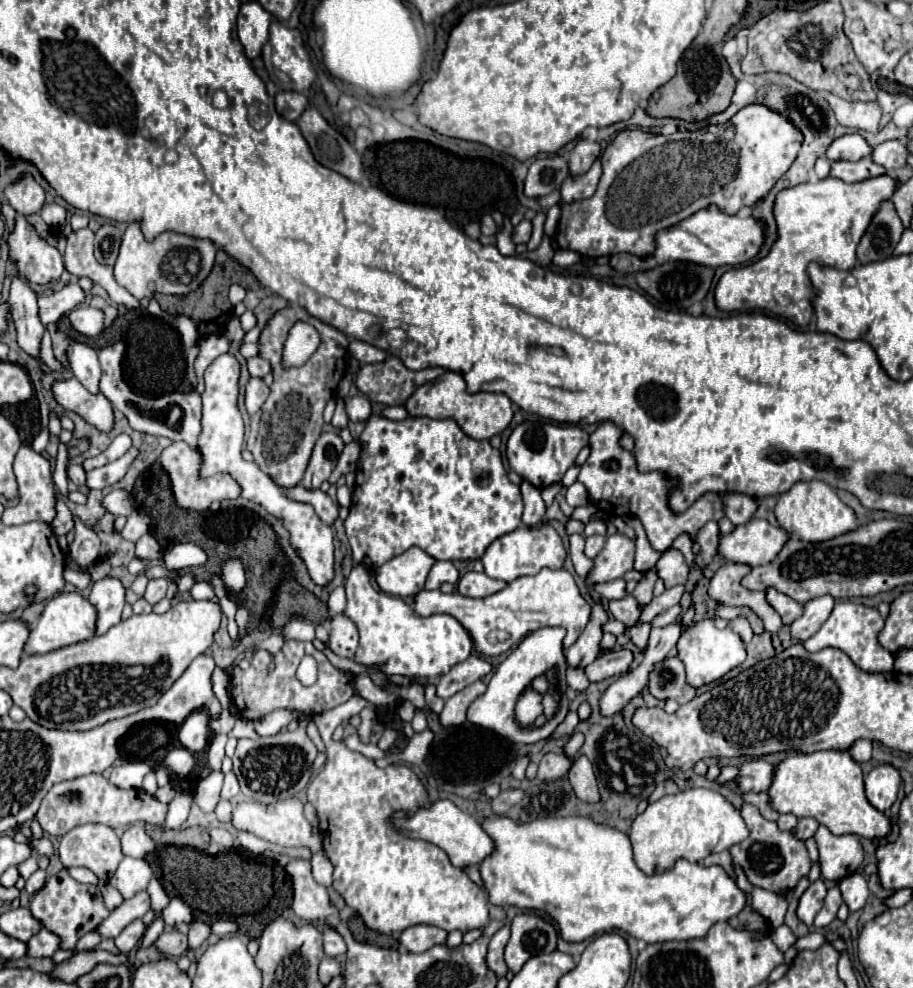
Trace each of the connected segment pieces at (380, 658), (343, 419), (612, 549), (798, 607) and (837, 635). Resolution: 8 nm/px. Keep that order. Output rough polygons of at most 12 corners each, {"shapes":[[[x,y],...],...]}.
{"shapes":[[[346,579],[356,663],[436,679],[474,643],[452,615],[416,617],[376,591]],[[336,397],[336,411],[332,425],[346,427],[348,415],[344,409],[344,397]],[[606,539],[586,587],[624,577],[634,567],[634,541]],[[774,587],[766,589],[766,601],[786,625],[804,613],[804,603],[794,601]],[[836,601],[802,645],[836,647],[862,671],[888,673],[894,657],[876,635],[884,619],[856,601]]]}

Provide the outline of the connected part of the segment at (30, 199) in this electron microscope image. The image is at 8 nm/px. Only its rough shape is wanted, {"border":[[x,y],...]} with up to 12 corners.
{"border":[[26,177],[6,187],[4,197],[20,215],[40,213],[44,189]]}

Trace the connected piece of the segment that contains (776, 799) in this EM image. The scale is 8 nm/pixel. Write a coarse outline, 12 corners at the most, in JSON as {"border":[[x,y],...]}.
{"border":[[848,751],[788,757],[768,793],[778,813],[874,841],[892,819],[866,799]]}

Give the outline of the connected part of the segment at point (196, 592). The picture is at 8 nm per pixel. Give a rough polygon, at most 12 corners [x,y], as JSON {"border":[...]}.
{"border":[[197,582],[190,590],[195,600],[219,602],[211,585]]}

